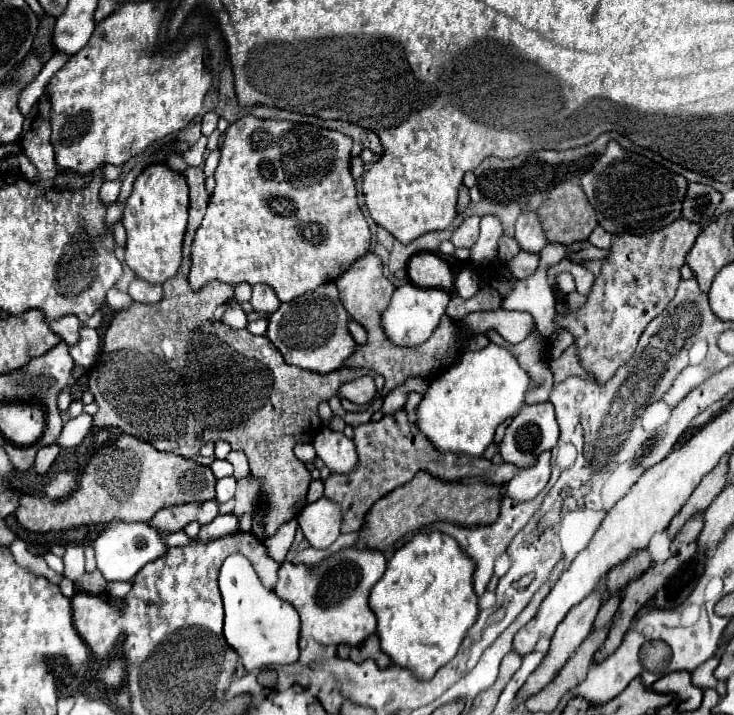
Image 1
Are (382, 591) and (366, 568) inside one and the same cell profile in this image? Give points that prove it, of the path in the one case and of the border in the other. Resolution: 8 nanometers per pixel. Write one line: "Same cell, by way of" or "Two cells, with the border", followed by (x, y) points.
Two cells, with the border (376, 634), (377, 619), (369, 606), (368, 599), (373, 586), (385, 573), (388, 558)

